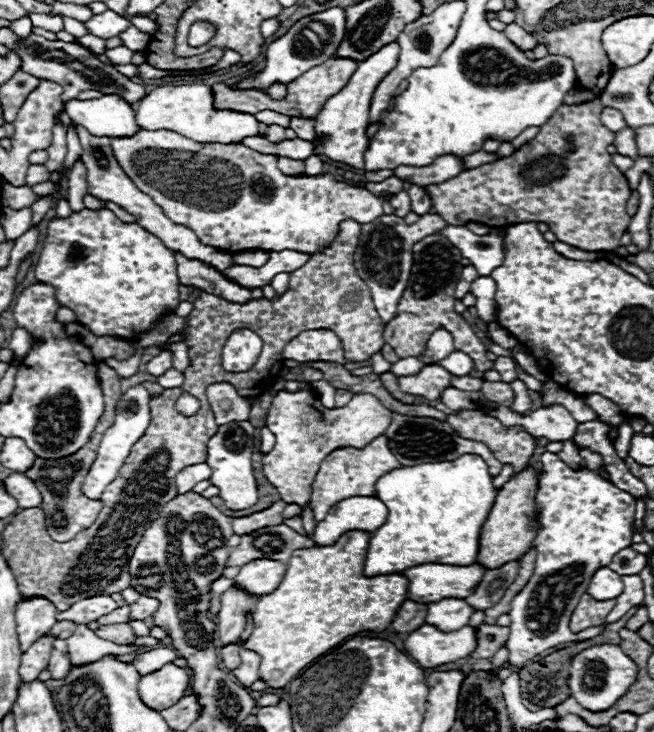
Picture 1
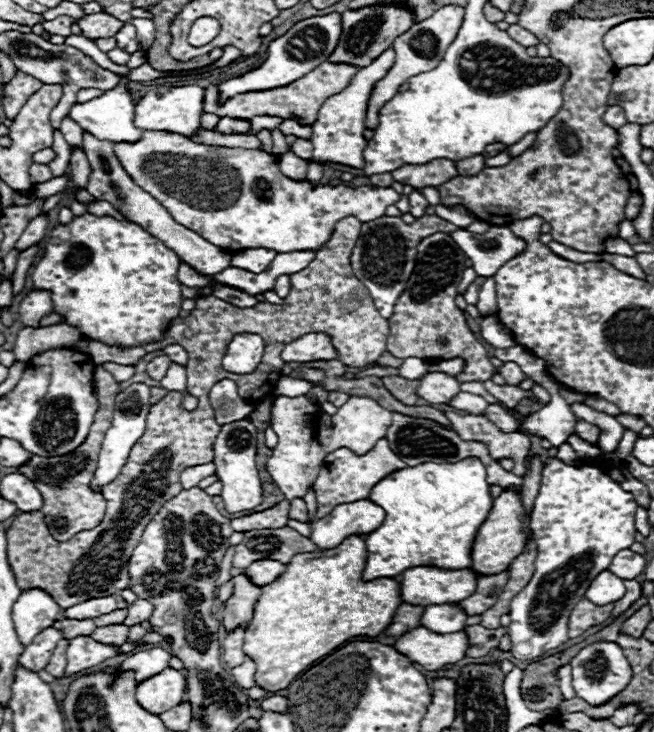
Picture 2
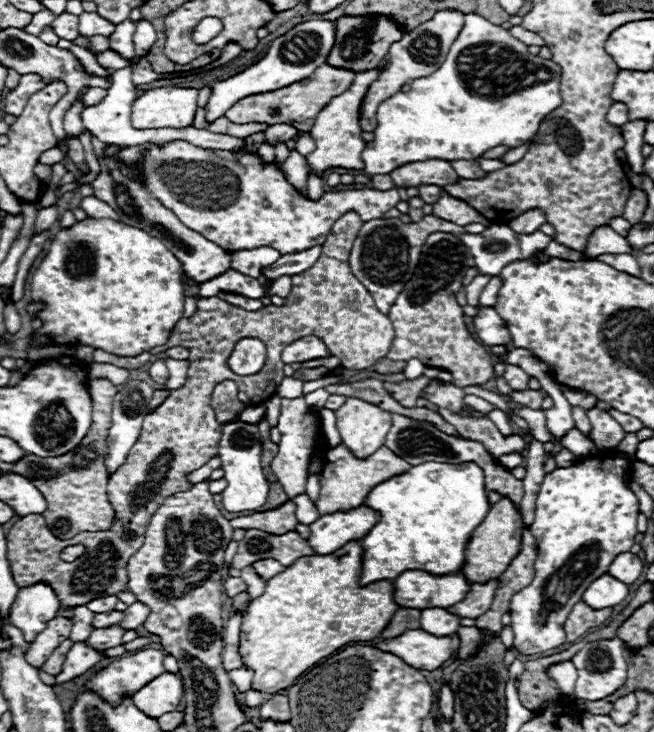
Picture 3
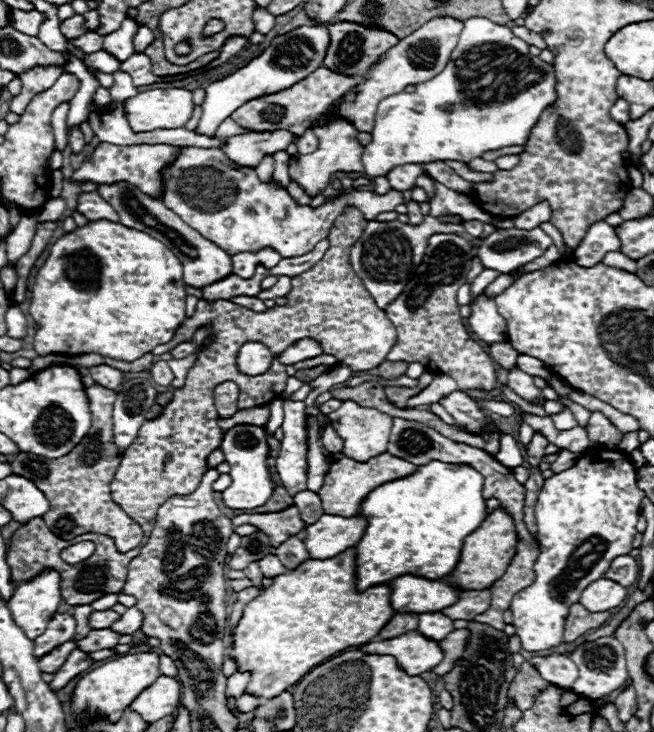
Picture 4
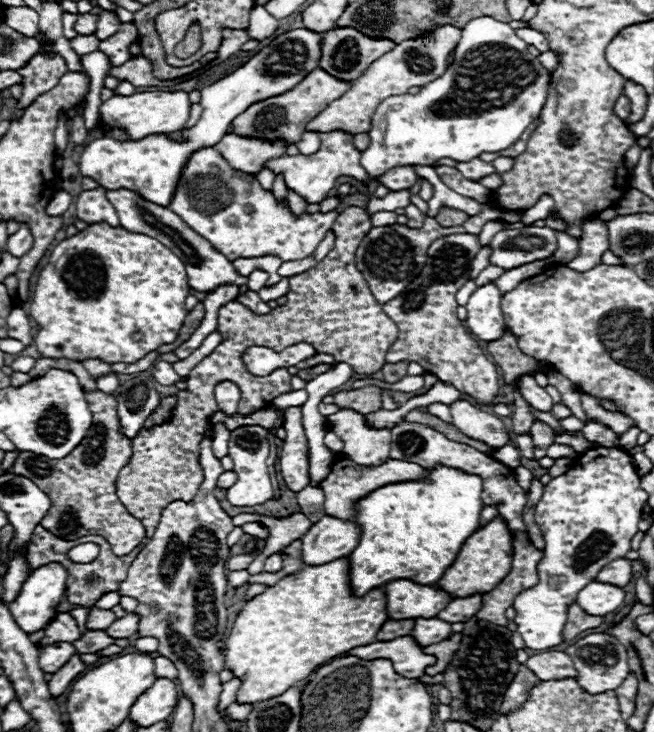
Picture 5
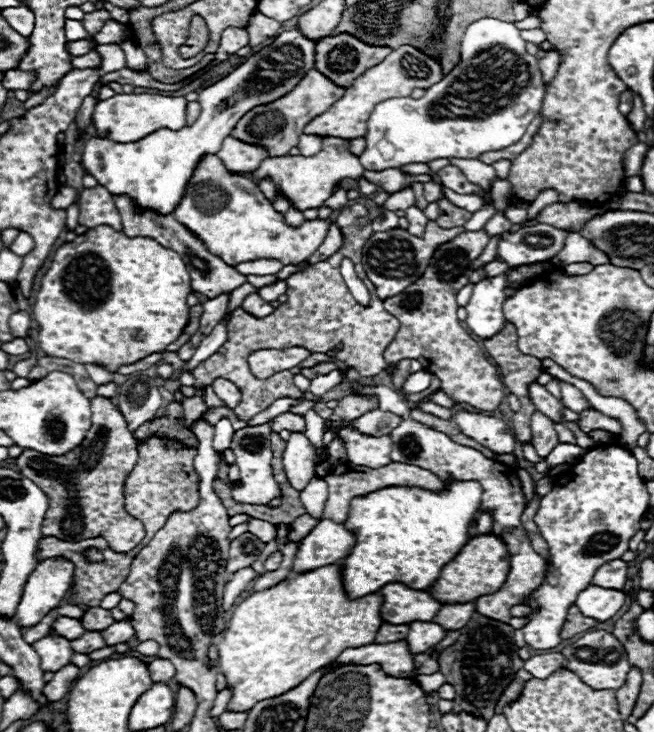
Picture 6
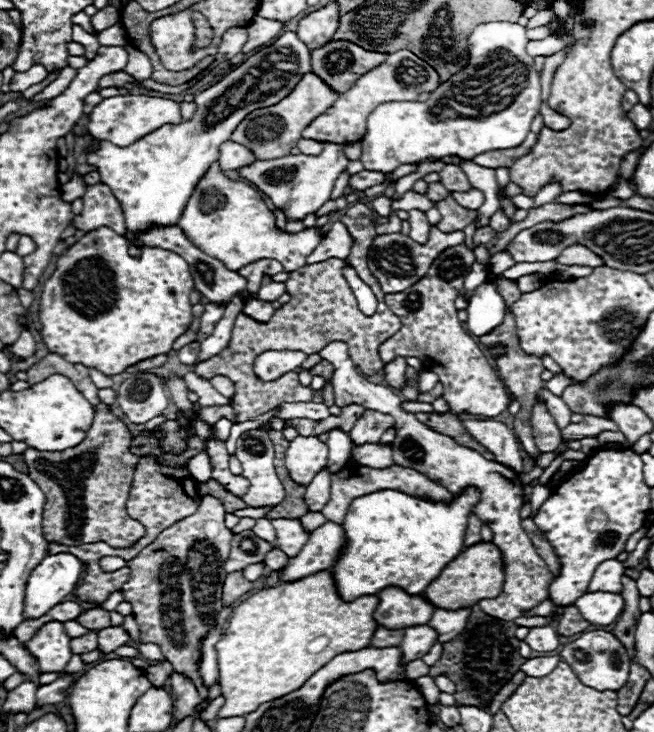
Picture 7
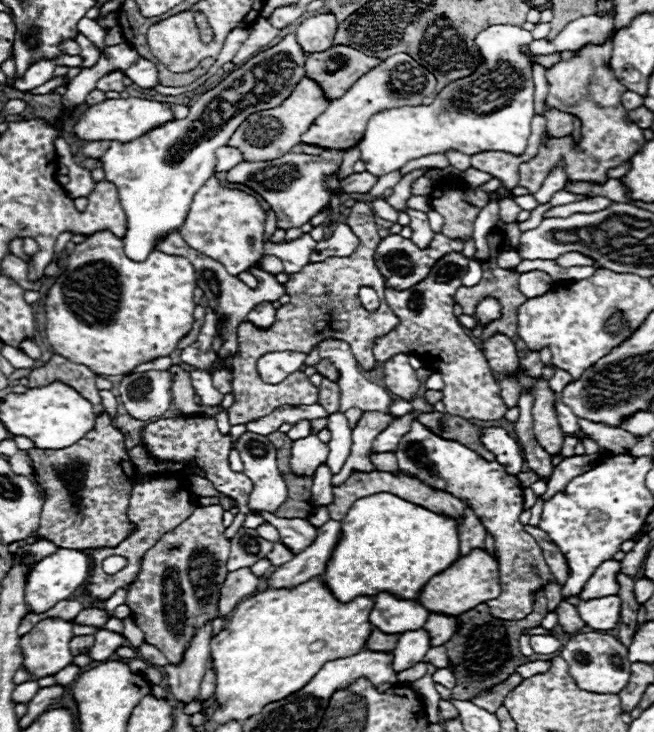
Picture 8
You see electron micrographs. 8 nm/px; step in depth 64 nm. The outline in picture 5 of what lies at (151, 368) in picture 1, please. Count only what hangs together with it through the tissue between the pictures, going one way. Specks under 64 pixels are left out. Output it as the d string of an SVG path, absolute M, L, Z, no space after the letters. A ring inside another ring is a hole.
M156 362L154 370L152 370L152 376L158 384L174 384L178 380L176 372L172 370L172 366L168 362Z

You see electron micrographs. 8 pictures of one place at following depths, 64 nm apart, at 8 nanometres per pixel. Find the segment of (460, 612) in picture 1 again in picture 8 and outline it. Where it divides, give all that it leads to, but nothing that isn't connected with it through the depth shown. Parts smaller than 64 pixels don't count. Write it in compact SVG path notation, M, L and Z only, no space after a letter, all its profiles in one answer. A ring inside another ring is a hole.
M424 628L404 632L394 648L394 670L402 672L414 666L416 662L422 662L430 648L430 636Z

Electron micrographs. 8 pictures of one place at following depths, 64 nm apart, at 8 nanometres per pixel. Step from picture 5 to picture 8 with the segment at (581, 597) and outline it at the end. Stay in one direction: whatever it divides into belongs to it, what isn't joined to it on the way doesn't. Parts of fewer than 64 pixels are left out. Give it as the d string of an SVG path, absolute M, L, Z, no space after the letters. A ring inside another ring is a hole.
M575 596L566 601L577 608L580 618L594 630L610 630L618 624L622 606L618 596L602 596L594 600L581 600Z

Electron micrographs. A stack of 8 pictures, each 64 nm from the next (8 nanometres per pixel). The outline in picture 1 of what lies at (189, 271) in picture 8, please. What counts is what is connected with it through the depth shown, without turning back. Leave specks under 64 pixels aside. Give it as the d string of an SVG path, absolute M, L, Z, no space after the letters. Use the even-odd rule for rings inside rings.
M106 208L80 210L68 218L52 218L46 228L44 246L36 264L36 280L44 280L56 288L56 300L76 312L78 322L96 336L108 334L124 340L132 340L142 332L148 332L160 318L166 316L164 308L176 308L178 300L178 276L174 252L168 250L160 238L144 230L142 226L126 224Z

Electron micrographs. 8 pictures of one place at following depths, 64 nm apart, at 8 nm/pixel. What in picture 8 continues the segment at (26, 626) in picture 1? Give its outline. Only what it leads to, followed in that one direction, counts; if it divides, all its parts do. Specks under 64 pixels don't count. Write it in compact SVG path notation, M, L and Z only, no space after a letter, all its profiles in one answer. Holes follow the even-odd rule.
M58 548L54 554L50 554L48 558L40 560L28 578L26 584L26 606L28 612L46 612L48 608L52 608L54 604L58 604L60 600L68 598L74 590L78 590L90 572L90 560L86 554L78 552L78 550L64 550Z

